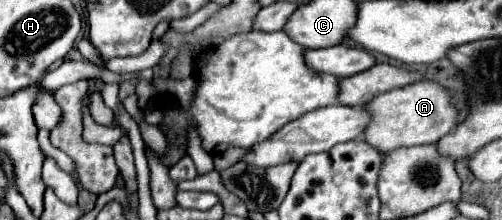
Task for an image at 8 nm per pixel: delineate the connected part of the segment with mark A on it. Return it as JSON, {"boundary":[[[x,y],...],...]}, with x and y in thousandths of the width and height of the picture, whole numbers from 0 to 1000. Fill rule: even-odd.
{"boundary":[[[837,364],[813,382],[805,400],[773,409],[721,482],[737,518],[737,555],[729,564],[717,636],[745,664],[757,700],[777,700],[801,664],[841,664],[865,655],[884,609],[892,609],[908,573],[908,491],[900,482],[896,436],[869,373]]]}

